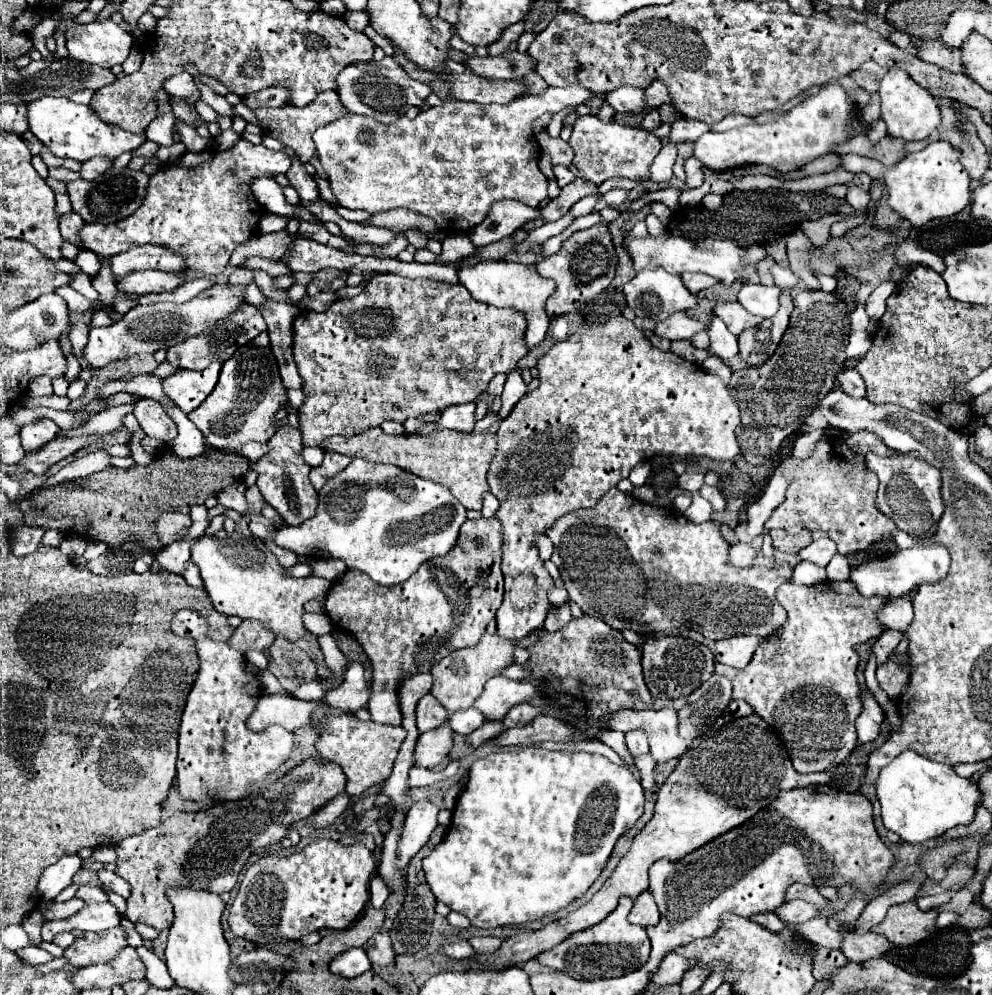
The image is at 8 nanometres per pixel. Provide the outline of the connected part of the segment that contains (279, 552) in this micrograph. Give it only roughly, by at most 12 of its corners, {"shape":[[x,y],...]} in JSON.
{"shape":[[267,542],[267,548],[277,556],[281,566],[297,564],[293,552],[279,548],[273,542]]}

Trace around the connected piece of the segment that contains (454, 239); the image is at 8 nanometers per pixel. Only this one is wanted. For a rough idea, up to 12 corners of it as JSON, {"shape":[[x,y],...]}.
{"shape":[[455,234],[443,240],[439,260],[473,256],[477,246],[469,236]]}

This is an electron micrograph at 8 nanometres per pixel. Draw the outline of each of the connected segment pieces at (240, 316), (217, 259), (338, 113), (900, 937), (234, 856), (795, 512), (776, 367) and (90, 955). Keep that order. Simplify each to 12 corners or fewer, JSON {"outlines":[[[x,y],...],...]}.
{"outlines":[[[241,304],[209,332],[169,348],[167,362],[205,370],[267,330],[259,308]],[[243,138],[151,176],[135,214],[85,224],[95,254],[171,246],[219,276],[291,160]],[[335,90],[297,108],[253,108],[261,132],[293,148],[315,154],[317,128],[347,114]],[[915,902],[893,906],[871,930],[895,946],[933,934],[937,910]],[[309,758],[247,800],[115,846],[125,918],[163,932],[169,888],[231,892],[255,850],[345,792]],[[825,430],[807,460],[792,454],[785,502],[765,528],[825,530],[847,556],[897,528],[873,504],[871,432]],[[805,290],[775,354],[733,372],[735,434],[767,462],[847,360],[847,306]],[[121,926],[87,932],[65,950],[71,966],[109,962],[127,942]]]}

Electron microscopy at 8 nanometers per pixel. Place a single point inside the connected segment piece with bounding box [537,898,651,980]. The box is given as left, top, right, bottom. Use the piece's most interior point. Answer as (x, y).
(612, 947)

